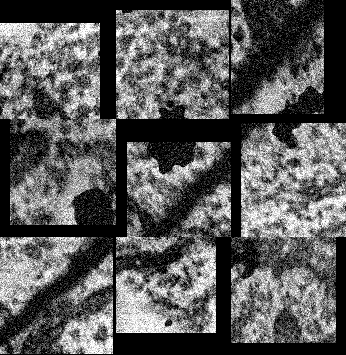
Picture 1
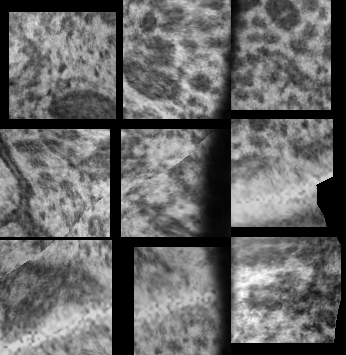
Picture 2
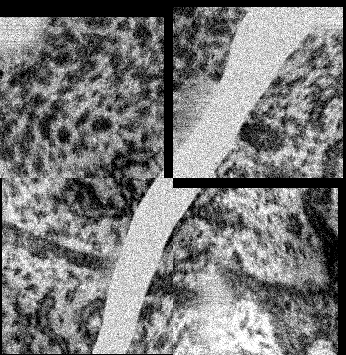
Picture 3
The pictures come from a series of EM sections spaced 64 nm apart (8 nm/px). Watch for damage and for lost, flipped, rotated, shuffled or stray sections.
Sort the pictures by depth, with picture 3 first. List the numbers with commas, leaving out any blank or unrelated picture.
3, 2, 1

